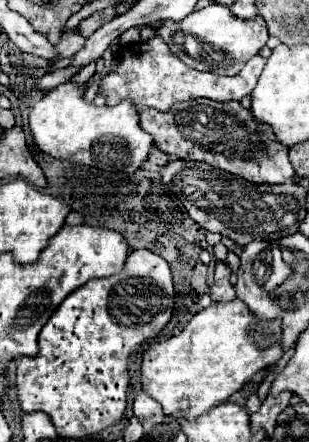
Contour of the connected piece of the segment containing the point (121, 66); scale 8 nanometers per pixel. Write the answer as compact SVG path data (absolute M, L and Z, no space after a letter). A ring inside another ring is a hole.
M159 36L151 38L149 42L129 44L115 56L117 68L105 76L99 84L99 94L105 94L107 106L115 106L123 100L131 100L137 110L141 108L157 108L169 110L171 104L191 100L191 98L213 98L213 100L241 100L243 96L251 94L257 84L257 78L265 66L265 58L253 56L245 68L231 78L217 76L213 72L199 72L185 66L177 56L173 56L163 44Z

